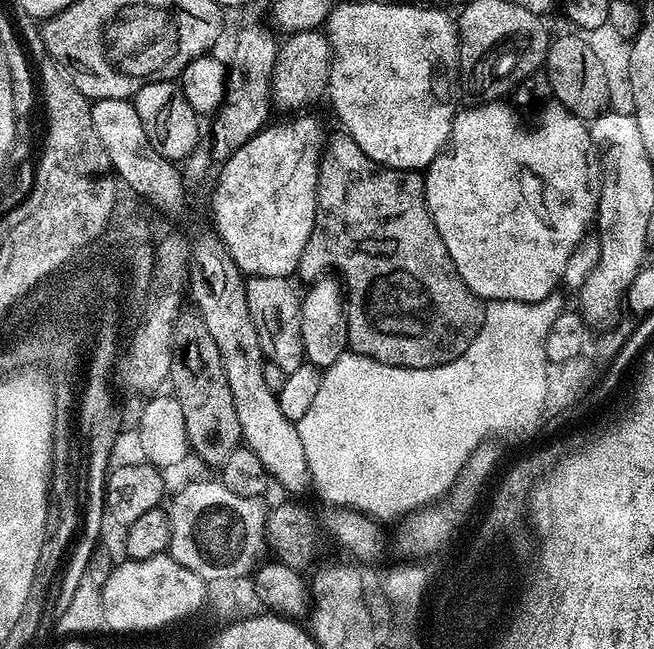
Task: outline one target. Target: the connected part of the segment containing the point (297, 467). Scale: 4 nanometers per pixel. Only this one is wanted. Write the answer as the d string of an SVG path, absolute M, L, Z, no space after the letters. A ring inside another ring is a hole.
M219 243L216 244L195 249L194 264L197 269L200 267L200 276L204 280L196 278L191 281L190 296L196 299L197 306L195 305L195 307L198 309L199 315L204 317L206 330L210 330L214 342L218 342L218 350L222 354L222 366L226 370L226 382L230 382L230 394L234 394L234 410L238 410L238 422L243 443L261 459L262 466L276 484L280 483L288 492L304 492L313 483L312 472L308 468L306 458L306 446L302 446L302 438L298 434L294 421L286 418L286 414L282 414L279 395L267 385L263 373L266 357L260 345L258 330L252 321L250 306L246 302L245 277L240 268L232 261L232 256L227 248Z

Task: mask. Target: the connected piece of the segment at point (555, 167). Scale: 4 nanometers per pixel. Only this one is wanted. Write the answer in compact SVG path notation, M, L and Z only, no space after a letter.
M489 102L464 107L468 108L461 107L452 118L452 134L448 137L444 151L434 157L423 173L428 209L434 218L434 226L438 226L438 234L442 234L442 242L446 242L446 250L450 250L450 258L454 258L454 266L458 274L462 274L462 282L470 286L474 295L485 302L499 300L514 304L533 304L553 295L561 287L561 276L563 270L566 269L566 262L569 261L580 240L593 227L600 201L600 187L604 184L601 153L596 143L592 141L591 127L561 104L545 103L542 108L544 113L540 116L540 125L533 132L527 132L520 125L519 118L504 105L504 102Z

